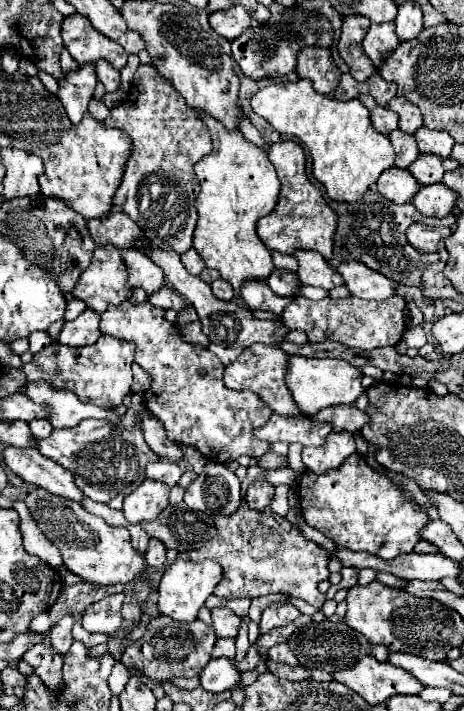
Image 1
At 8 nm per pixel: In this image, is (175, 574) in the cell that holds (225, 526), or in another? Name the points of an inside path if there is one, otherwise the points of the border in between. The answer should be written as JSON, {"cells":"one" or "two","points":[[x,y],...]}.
{"cells":"two","points":[[189,560],[195,562],[214,560],[220,564],[222,578],[218,585],[216,585],[214,594]]}

